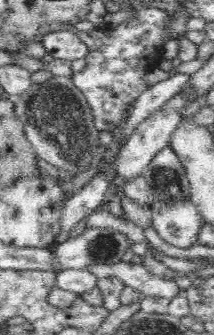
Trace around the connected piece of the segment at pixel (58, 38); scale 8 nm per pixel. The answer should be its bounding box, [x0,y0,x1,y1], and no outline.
[42,31,87,60]

